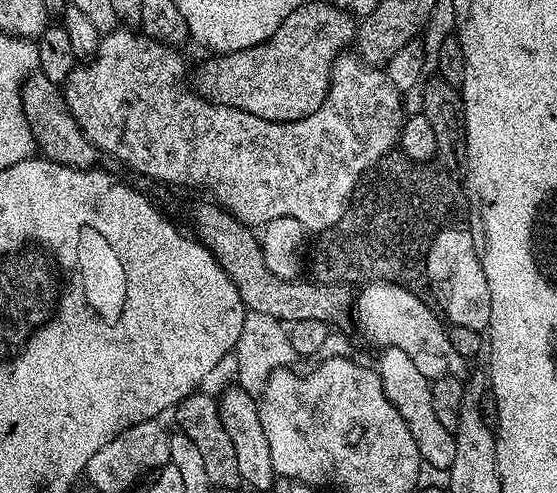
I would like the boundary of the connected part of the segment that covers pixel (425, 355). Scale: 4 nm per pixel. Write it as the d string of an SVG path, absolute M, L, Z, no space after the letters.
M369 282L360 291L363 292L360 295L358 293L355 303L356 310L359 309L359 321L368 335L376 339L379 345L401 349L413 361L413 365L417 365L417 370L425 373L425 377L432 381L450 375L463 377L468 374L468 360L463 359L461 353L457 353L457 349L453 349L453 345L449 345L444 320L432 312L429 305L425 305L420 297L415 296L413 292L401 285L391 283Z

